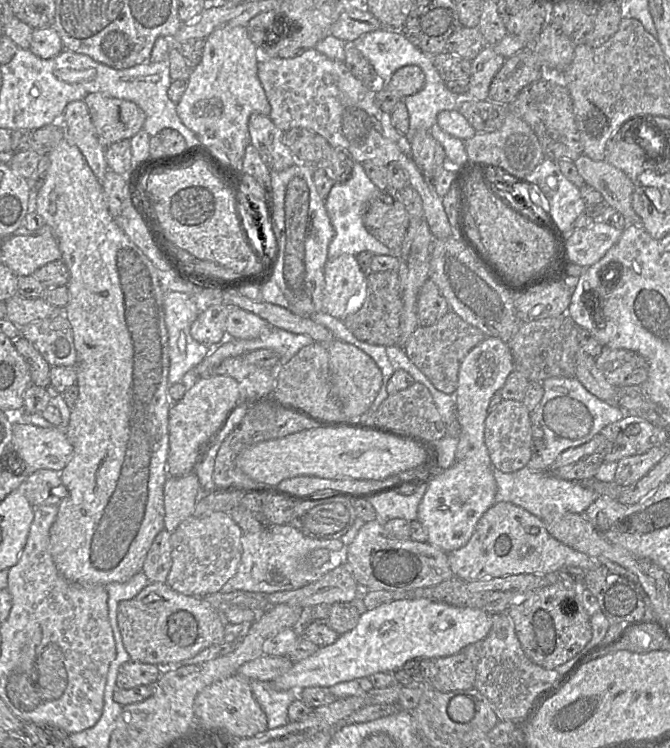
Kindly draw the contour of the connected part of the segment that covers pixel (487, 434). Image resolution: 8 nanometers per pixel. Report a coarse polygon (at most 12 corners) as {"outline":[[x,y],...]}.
{"outline":[[502,400],[485,420],[493,467],[522,469],[531,459],[531,412]]}

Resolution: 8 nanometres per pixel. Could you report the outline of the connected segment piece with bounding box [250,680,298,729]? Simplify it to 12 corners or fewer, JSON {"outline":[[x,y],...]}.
{"outline":[[252,680],[268,729],[289,722],[288,707],[298,691],[277,691],[269,681]]}

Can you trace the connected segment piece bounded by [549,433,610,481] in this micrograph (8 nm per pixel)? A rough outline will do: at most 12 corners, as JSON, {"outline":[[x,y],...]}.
{"outline":[[598,433],[549,467],[560,479],[592,480],[610,451]]}

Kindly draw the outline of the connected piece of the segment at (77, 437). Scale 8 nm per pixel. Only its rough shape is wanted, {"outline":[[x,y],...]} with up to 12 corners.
{"outline":[[66,136],[33,193],[69,271],[73,454],[49,551],[82,585],[164,529],[157,268]]}

